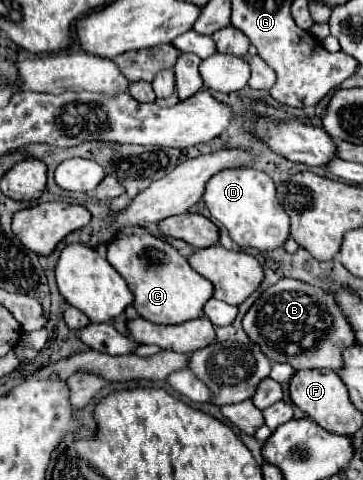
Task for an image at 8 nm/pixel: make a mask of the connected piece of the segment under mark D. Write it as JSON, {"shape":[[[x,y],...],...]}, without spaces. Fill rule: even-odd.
{"shape":[[[229,169],[217,173],[213,181],[209,181],[205,197],[203,197],[211,215],[225,225],[229,237],[241,247],[255,247],[261,251],[273,251],[285,245],[289,239],[289,215],[279,205],[275,197],[275,183],[263,171],[249,169]]]}

